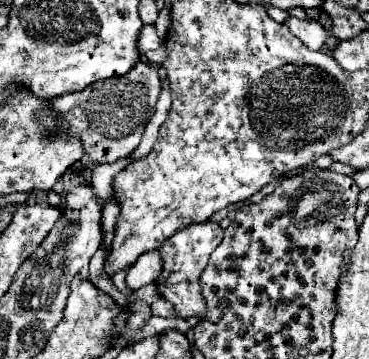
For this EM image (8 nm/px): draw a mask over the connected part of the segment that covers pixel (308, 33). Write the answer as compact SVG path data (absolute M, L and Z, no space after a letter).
M290 17L284 25L312 51L322 51L324 43L328 39L326 29L316 21L300 21L296 17Z

